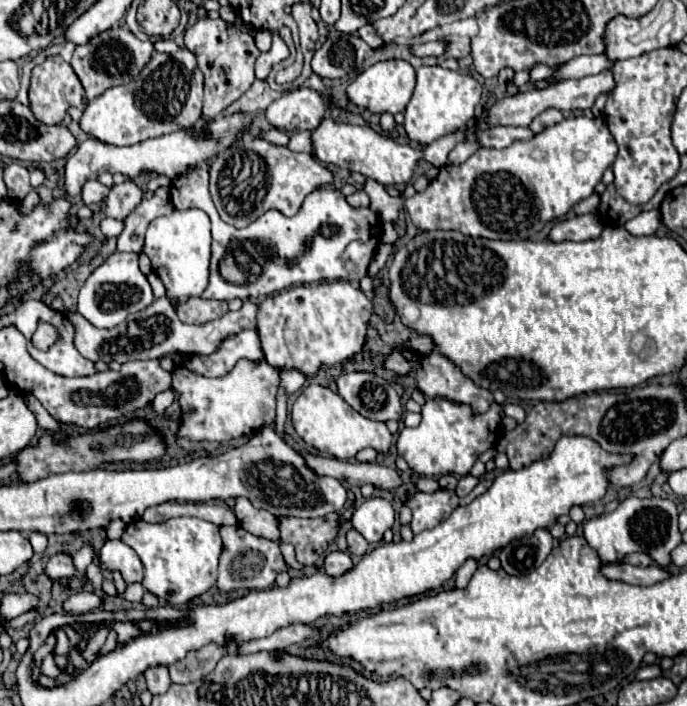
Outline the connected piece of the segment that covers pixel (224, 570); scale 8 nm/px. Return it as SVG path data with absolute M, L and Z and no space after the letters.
M220 527L220 535L224 541L220 567L218 567L218 589L234 591L234 589L270 589L280 571L286 569L286 563L280 555L276 543L246 533L242 527Z

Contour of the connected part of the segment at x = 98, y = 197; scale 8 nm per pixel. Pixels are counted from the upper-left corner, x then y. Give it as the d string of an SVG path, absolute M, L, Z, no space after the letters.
M88 181L88 183L82 187L82 201L84 201L84 205L94 207L94 205L98 205L98 203L102 203L102 201L106 199L106 193L108 193L108 191L110 191L110 189L104 187L100 181Z

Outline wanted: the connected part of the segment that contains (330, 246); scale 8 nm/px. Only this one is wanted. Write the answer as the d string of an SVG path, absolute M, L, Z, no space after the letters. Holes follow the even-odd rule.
M196 167L196 169L192 169L190 173L186 173L186 175L178 177L178 179L174 179L174 181L172 181L172 187L170 187L170 193L172 193L172 203L174 203L176 209L190 209L190 207L196 207L196 209L206 211L206 215L208 215L210 221L212 221L212 239L214 239L214 241L212 241L210 281L208 281L208 287L204 289L204 293L202 293L202 299L220 299L220 301L232 301L232 299L256 299L256 297L272 295L272 293L276 293L276 291L290 289L290 287L296 285L296 283L338 281L338 279L344 279L344 281L360 281L360 279L366 275L366 271L368 271L368 263L370 263L370 259L372 259L372 253L374 253L376 245L380 243L380 221L378 221L378 217L376 217L370 209L366 209L366 207L352 207L352 205L346 201L346 197L344 197L338 189L324 189L324 187L322 187L322 189L316 189L314 193L310 193L310 197L306 197L302 209L300 209L294 217L284 217L284 215L278 213L278 211L266 211L258 221L250 223L250 225L244 227L244 229L236 229L236 227L232 227L232 225L228 225L228 223L224 223L224 221L220 219L220 215L218 215L218 211L216 211L216 207L214 207L214 203L212 203L212 197L210 197L210 187L208 187L208 169ZM224 265L226 265L226 267L236 267L236 269L240 271L240 275L234 275L234 277L240 277L238 283L232 283L232 281L228 281L228 279L222 277L222 269L220 269L220 267L224 267Z

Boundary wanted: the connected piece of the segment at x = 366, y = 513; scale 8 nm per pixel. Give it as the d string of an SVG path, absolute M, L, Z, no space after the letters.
M374 497L372 501L364 501L352 515L354 529L368 541L368 543L380 543L384 537L384 531L394 525L394 509L388 501Z

